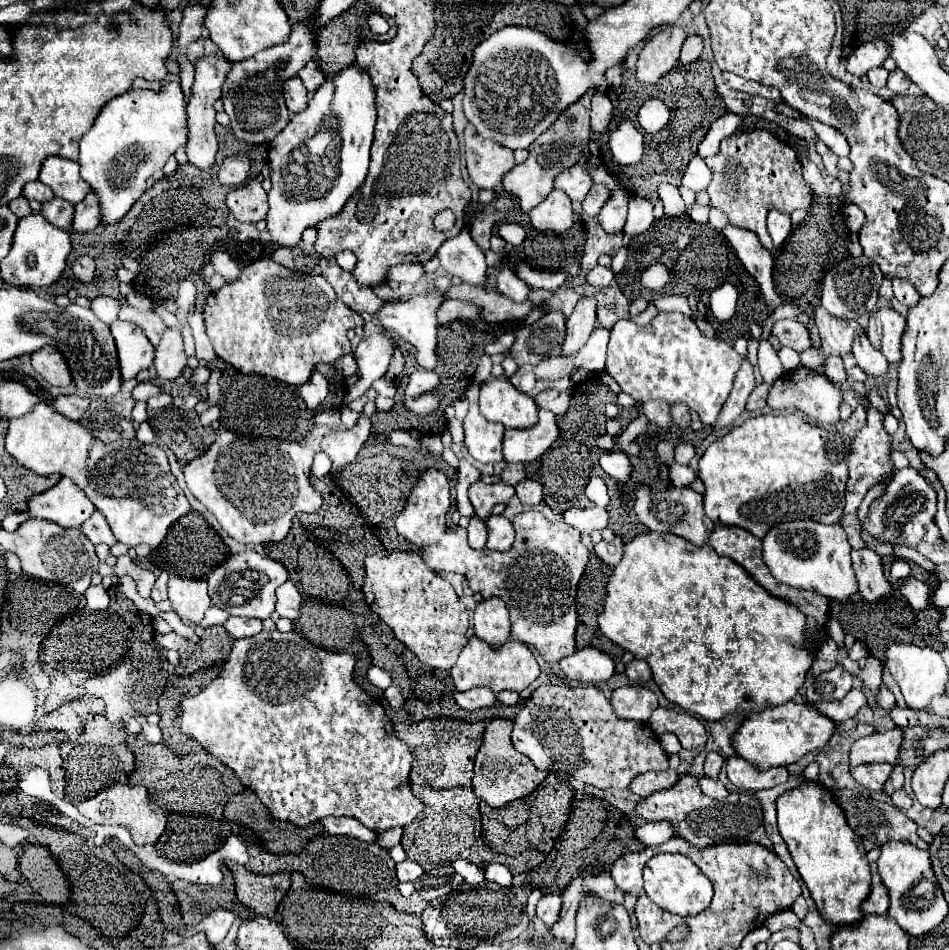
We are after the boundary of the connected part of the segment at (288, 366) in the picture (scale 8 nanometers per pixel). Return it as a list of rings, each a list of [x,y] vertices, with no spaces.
[[[270,258],[244,266],[234,282],[212,292],[206,298],[204,322],[218,358],[230,362],[238,372],[258,372],[296,386],[310,378],[318,362],[332,364],[340,356],[352,354],[346,332],[364,326],[362,316],[334,294],[324,276],[288,270]]]

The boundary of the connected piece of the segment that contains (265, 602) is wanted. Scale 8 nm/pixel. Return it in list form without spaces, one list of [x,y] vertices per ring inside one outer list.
[[[244,550],[238,554],[230,554],[222,564],[218,564],[208,576],[208,594],[212,604],[230,612],[232,616],[248,616],[266,620],[274,612],[276,604],[276,588],[288,580],[286,568],[272,560],[266,554],[258,554],[254,550]]]

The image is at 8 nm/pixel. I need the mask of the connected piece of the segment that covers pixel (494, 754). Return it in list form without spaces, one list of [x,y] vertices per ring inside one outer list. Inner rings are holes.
[[[496,718],[492,722],[488,722],[486,732],[484,732],[484,742],[476,754],[476,766],[474,766],[474,792],[478,798],[486,800],[488,806],[492,808],[500,808],[506,802],[512,802],[512,798],[516,798],[516,790],[532,790],[536,786],[540,786],[542,778],[546,778],[546,770],[538,770],[536,766],[532,766],[532,762],[528,758],[524,758],[520,752],[514,750],[512,742],[510,742],[510,734],[512,734],[512,720],[504,720],[504,718]]]

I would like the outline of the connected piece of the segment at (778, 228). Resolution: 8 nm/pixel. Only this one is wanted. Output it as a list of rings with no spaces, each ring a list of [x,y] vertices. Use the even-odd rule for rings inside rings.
[[[770,210],[770,214],[768,214],[768,232],[770,232],[776,248],[782,246],[782,242],[790,234],[790,230],[792,230],[790,214],[784,214],[780,210]]]

